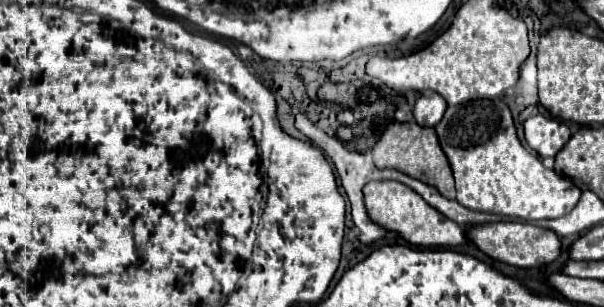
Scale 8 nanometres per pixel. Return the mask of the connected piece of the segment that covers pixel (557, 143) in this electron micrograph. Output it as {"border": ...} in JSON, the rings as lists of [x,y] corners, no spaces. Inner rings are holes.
{"border":[[[542,114],[528,118],[524,122],[524,130],[528,146],[534,148],[542,158],[556,156],[572,136],[568,124],[556,118],[546,118]]]}

